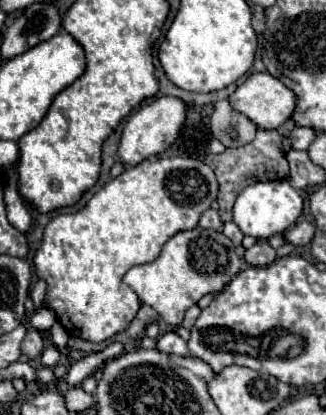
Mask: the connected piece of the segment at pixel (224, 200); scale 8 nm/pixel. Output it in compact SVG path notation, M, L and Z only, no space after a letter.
M259 131L257 137L243 145L243 147L237 147L237 149L225 149L221 155L207 155L205 157L205 163L213 169L213 173L217 175L217 181L219 181L219 195L217 195L217 201L219 201L219 213L221 213L221 221L227 223L231 221L231 215L233 215L233 203L237 199L237 195L249 187L255 179L261 179L261 181L271 181L271 179L285 179L287 173L289 173L289 167L287 167L287 159L281 151L281 135L277 131Z

